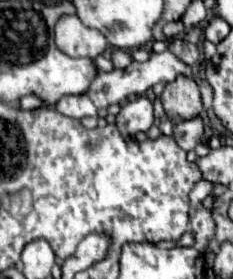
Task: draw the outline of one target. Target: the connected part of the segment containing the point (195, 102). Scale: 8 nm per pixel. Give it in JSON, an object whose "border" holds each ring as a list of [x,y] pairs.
{"border":[[[176,77],[176,81],[166,83],[164,93],[160,97],[164,111],[168,115],[168,119],[176,125],[180,121],[198,117],[198,113],[202,111],[202,97],[200,97],[200,89],[194,83],[194,79],[190,77]]]}

